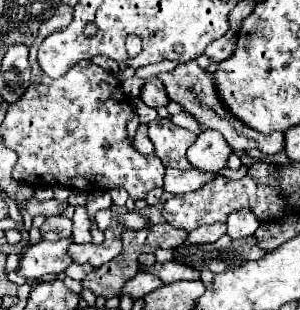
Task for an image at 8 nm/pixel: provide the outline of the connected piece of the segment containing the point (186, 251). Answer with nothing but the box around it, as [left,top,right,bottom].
[177,234,269,274]

